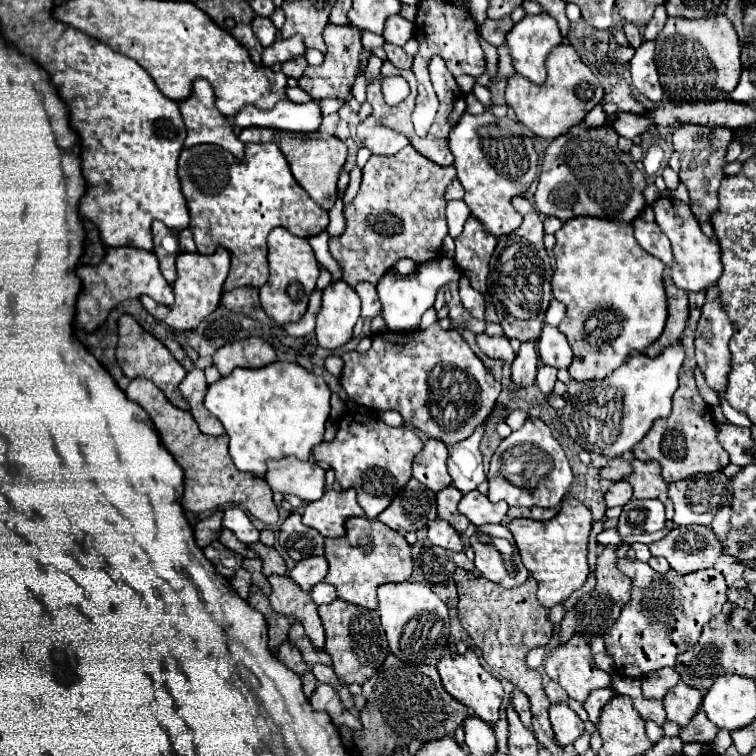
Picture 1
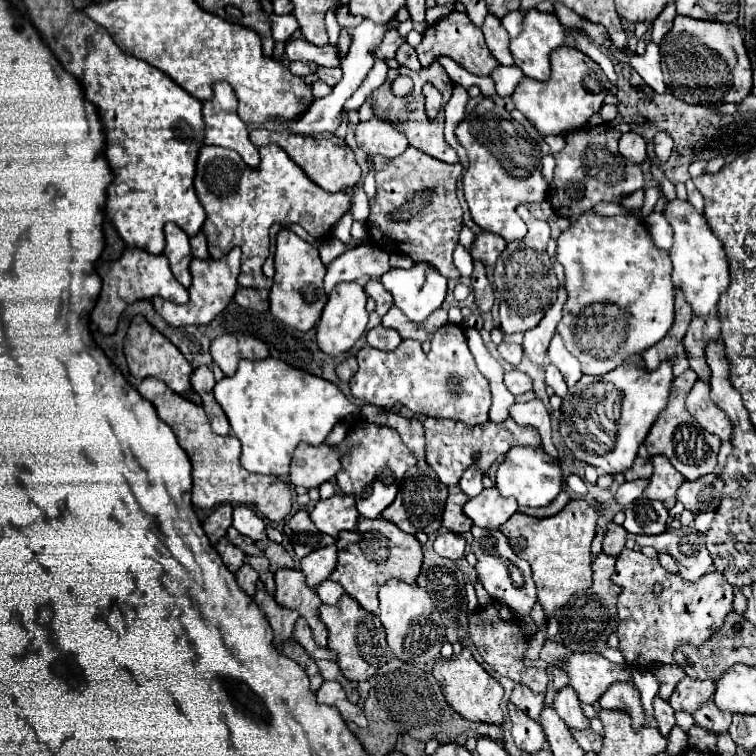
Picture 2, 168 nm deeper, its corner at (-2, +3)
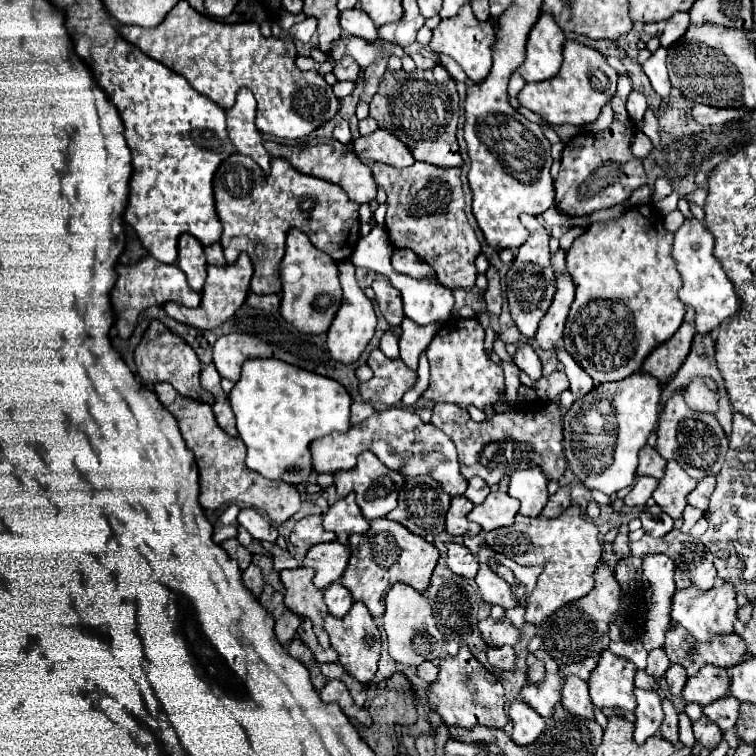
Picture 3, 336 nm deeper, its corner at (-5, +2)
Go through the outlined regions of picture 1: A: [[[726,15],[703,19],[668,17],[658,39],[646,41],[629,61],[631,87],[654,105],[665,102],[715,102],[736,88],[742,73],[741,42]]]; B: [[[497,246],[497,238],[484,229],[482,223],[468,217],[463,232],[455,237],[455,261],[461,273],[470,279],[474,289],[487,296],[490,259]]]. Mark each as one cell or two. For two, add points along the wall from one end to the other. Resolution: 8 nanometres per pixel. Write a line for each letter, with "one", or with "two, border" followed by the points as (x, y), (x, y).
A: two, border (655, 41), (654, 62), (658, 81), (665, 97)
B: one

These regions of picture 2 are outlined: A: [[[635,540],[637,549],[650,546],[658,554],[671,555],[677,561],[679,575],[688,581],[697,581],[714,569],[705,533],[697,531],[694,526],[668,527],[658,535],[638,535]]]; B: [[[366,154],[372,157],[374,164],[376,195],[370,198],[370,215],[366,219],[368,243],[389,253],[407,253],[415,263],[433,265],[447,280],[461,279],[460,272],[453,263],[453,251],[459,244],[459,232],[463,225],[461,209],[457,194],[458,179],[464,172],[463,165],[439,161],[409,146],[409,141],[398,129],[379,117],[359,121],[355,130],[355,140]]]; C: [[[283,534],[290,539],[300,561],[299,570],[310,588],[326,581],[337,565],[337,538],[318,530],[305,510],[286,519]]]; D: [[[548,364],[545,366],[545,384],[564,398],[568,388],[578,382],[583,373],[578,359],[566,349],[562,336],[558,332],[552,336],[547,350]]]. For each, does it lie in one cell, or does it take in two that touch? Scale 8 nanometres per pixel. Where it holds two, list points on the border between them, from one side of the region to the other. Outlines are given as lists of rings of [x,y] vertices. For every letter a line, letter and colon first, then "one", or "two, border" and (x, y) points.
A: one
B: two, border (409, 146), (391, 158), (382, 155), (374, 155), (372, 157)
C: two, border (335, 544), (318, 548), (299, 559)
D: two, border (548, 363), (551, 363), (559, 371), (568, 387)

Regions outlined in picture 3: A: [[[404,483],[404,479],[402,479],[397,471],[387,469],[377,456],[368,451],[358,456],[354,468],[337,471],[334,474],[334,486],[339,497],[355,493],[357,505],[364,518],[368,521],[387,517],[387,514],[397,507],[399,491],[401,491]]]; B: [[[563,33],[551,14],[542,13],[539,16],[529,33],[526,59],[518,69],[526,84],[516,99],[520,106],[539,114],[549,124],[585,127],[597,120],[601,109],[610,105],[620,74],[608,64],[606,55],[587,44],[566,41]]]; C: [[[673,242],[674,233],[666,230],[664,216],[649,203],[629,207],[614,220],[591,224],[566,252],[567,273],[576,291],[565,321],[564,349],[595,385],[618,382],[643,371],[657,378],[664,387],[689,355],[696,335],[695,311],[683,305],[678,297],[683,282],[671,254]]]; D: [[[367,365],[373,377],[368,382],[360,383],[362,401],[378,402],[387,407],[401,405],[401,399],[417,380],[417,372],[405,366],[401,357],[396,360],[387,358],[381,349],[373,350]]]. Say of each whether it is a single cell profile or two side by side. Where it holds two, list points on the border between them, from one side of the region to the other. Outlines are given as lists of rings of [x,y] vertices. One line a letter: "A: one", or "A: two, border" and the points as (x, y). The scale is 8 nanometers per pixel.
A: one
B: two, border (566, 41), (562, 45), (562, 61), (557, 73), (548, 79), (526, 83)
C: two, border (686, 307), (680, 326), (644, 358), (641, 370)
D: one

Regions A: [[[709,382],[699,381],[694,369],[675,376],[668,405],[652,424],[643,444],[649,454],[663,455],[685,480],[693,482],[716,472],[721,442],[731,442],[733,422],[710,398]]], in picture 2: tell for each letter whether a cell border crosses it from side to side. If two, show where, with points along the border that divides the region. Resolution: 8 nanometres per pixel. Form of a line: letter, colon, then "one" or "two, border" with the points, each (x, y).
A: two, border (697, 379), (684, 401), (685, 408), (703, 428), (716, 435), (721, 441)

